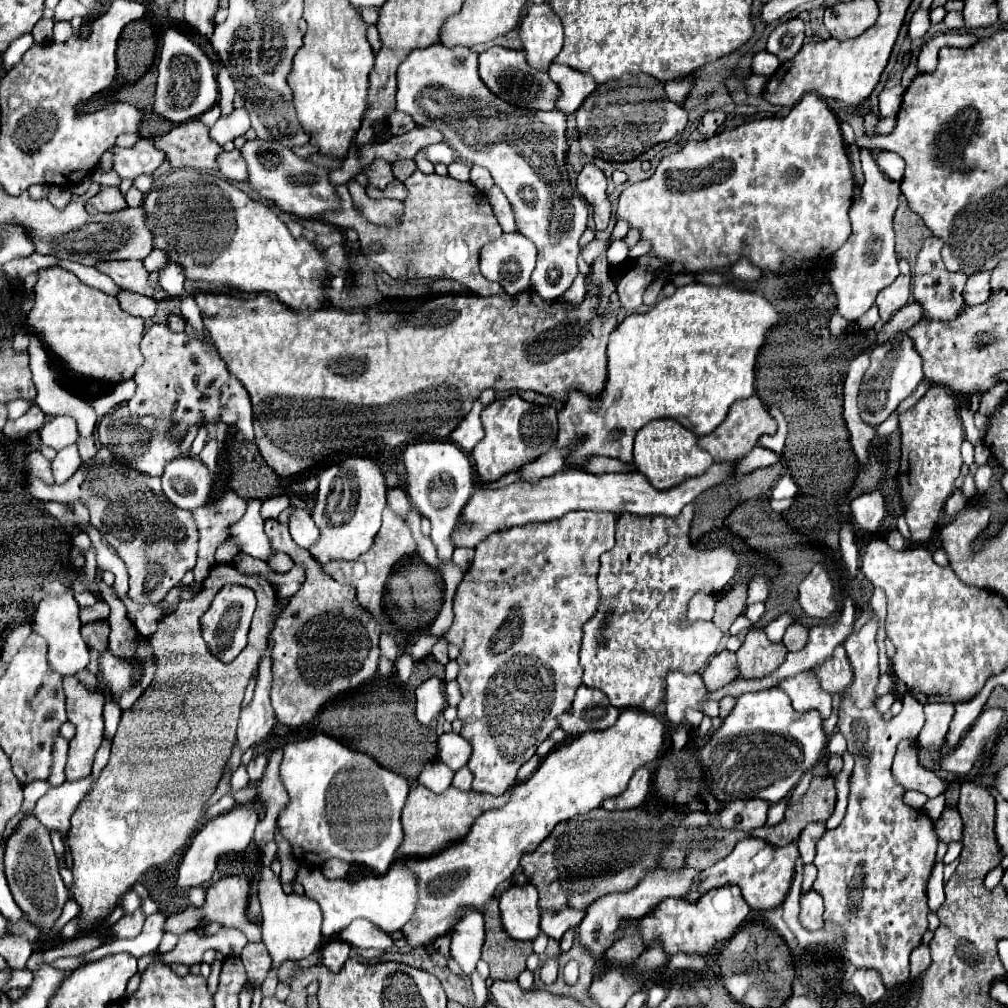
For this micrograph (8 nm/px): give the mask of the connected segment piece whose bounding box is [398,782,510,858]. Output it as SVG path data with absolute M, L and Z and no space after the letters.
M412 782L410 794L406 800L406 806L402 810L402 828L404 828L404 840L398 846L398 856L402 858L422 858L422 856L432 856L446 848L452 842L458 842L458 838L464 838L474 824L474 820L492 808L500 808L508 802L510 794L502 796L490 796L490 794L480 794L480 792L462 792L454 786L450 786L442 794L434 794L428 788L424 788L418 782Z

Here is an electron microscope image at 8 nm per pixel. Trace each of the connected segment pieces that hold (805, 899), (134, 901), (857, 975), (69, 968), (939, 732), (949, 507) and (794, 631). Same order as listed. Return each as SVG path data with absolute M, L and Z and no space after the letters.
M814 890L806 892L804 896L800 896L800 922L804 928L808 930L818 930L824 926L824 902L822 896L818 896Z
M130 890L126 896L124 896L124 900L122 900L122 908L124 908L124 912L126 914L130 914L130 912L134 912L134 910L138 910L140 908L140 904L142 904L142 898L134 892L134 890Z
M858 968L850 980L848 980L854 990L862 996L864 1004L874 1004L881 1000L886 994L886 986L882 984L882 976L878 976L878 972L874 972L874 968Z
M82 955L76 957L65 957L59 958L51 963L51 966L57 970L67 971L68 973L73 972L80 966L82 962Z
M926 704L924 714L926 714L926 724L922 732L918 734L916 742L922 750L926 748L940 750L948 734L948 724L952 722L952 716L954 716L954 706L952 704Z
M958 488L958 490L948 498L948 502L946 502L946 506L944 506L944 514L946 514L946 516L954 516L954 514L958 514L958 512L964 508L964 504L966 504L966 498L964 498L962 490Z
M796 622L792 626L788 626L786 634L784 634L784 644L788 648L788 652L796 652L796 650L804 650L808 644L808 636L810 636L810 628Z

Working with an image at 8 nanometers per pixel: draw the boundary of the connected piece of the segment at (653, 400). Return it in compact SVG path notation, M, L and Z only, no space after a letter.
M688 284L678 288L674 296L662 298L648 312L626 316L608 342L608 378L604 390L598 396L570 390L564 408L558 412L560 434L556 446L570 448L568 466L584 470L590 456L610 456L632 462L636 432L658 418L674 418L696 436L714 432L726 418L732 402L754 394L756 356L766 340L766 332L778 322L778 312L764 296L738 290L734 284Z

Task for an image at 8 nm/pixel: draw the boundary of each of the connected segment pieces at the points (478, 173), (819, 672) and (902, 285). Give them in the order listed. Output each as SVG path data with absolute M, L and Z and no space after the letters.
M472 166L472 178L470 178L470 182L472 182L480 192L484 192L484 194L494 186L490 172L486 172L486 168L480 168L480 166Z
M836 646L834 654L824 660L824 664L816 664L810 670L818 676L820 686L830 694L840 694L852 682L850 662L842 646Z
M900 260L900 276L888 288L880 290L876 298L880 318L888 322L908 302L910 302L910 266L906 260Z

